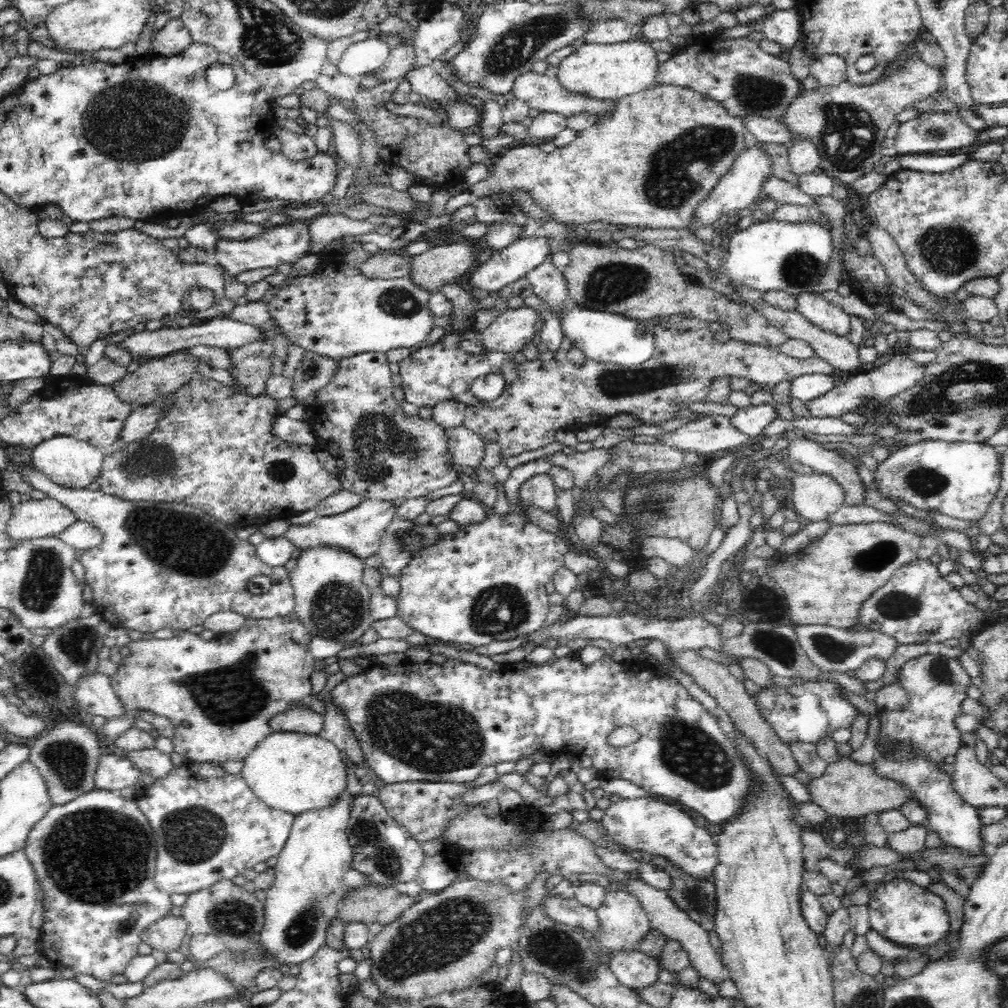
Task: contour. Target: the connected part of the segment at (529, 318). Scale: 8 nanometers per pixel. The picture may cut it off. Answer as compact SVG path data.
M526 306L502 311L487 328L478 330L481 332L481 343L486 348L484 354L492 351L508 354L520 352L536 336L534 324L542 316L539 310Z

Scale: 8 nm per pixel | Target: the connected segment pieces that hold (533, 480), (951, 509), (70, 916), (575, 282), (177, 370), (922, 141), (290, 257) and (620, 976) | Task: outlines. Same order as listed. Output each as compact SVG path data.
M536 474L520 486L519 500L550 512L557 506L556 488L550 475Z
M927 440L896 449L877 464L874 482L880 496L908 502L926 512L940 512L960 520L980 520L999 492L1000 447L977 442Z
M95 788L90 792L76 796L74 800L70 800L66 804L52 805L44 818L39 820L28 833L23 850L34 868L38 889L44 892L42 904L43 924L38 936L39 942L41 942L39 952L53 965L70 967L77 974L89 974L106 982L114 982L116 979L121 978L128 963L139 955L138 946L142 944L140 932L144 932L144 929L148 928L150 924L164 918L166 915L170 915L172 912L173 905L172 901L170 901L170 895L159 891L153 880L157 859L155 834L147 816L138 808L135 798L127 799L117 792L108 792Z
M586 243L574 244L568 252L571 262L562 268L564 278L569 288L571 301L582 308L598 310L600 312L613 312L629 319L652 320L670 315L684 315L698 318L704 322L718 322L729 325L729 334L734 340L742 340L748 344L762 344L767 347L778 348L787 336L775 326L772 326L757 310L745 303L730 301L726 295L702 286L686 282L682 276L681 262L672 251L658 249L646 245L638 250L624 250L617 245L591 246Z
M178 351L168 356L147 359L142 362L135 372L128 373L122 380L118 380L112 388L118 392L120 401L128 400L134 406L152 404L162 397L170 396L178 390L182 384L186 384L192 375L196 373L196 366L200 359L188 351Z
M928 112L920 113L913 120L901 124L894 145L897 155L916 155L931 152L950 152L971 146L976 141L979 132L970 128L969 125L956 113L953 112Z
M302 222L282 223L282 226L272 225L268 232L260 232L260 236L254 236L248 240L228 240L219 238L216 242L216 253L214 258L217 265L224 267L233 279L246 270L256 268L272 267L288 263L294 265L304 256L310 255L310 233L308 224Z
M613 950L609 955L609 969L620 984L638 992L658 981L658 960L640 950Z

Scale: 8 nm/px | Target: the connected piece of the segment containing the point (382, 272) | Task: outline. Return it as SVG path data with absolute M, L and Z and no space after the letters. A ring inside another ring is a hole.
M379 252L371 255L362 265L360 271L366 277L375 279L394 279L409 276L410 264L407 258L393 252Z

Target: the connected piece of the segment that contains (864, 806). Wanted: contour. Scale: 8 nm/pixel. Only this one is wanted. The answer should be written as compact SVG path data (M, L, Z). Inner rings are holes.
M842 756L829 764L819 777L812 777L805 787L814 804L821 806L829 815L844 818L866 817L870 813L899 809L914 796L914 792L902 781L894 777L879 776L874 764L859 764L848 756Z

